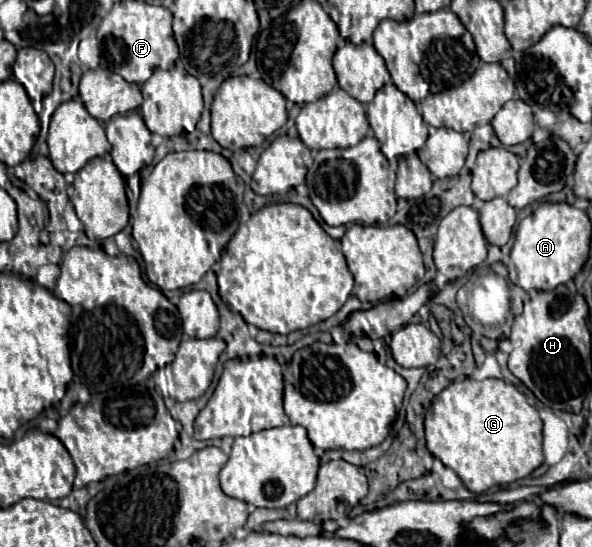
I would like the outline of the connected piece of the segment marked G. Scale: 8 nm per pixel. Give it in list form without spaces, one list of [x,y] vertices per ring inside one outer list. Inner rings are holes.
[[[465,378],[461,382],[451,382],[435,398],[425,414],[425,438],[427,450],[439,458],[447,468],[455,470],[461,482],[473,492],[483,494],[491,488],[507,486],[515,480],[529,476],[537,466],[543,464],[543,434],[541,434],[539,412],[527,402],[527,398],[513,386],[497,378],[473,380]]]

